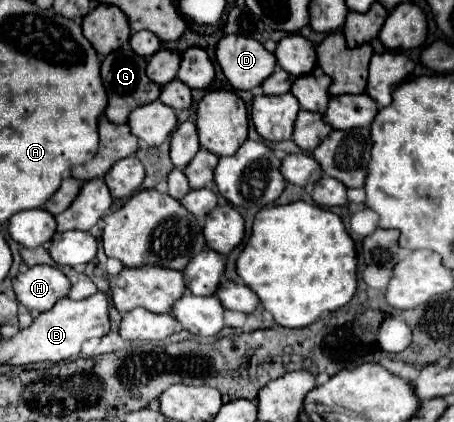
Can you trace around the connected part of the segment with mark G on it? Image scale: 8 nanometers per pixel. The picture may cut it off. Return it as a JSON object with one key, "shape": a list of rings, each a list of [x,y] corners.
{"shape":[[[124,44],[120,50],[104,56],[104,60],[102,60],[102,82],[104,82],[106,94],[108,94],[108,106],[106,106],[104,114],[114,124],[124,124],[128,120],[128,114],[134,108],[158,100],[160,90],[162,90],[158,84],[148,80],[148,76],[146,76],[146,58],[132,52],[130,44]]]}

